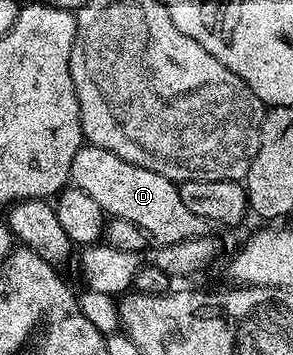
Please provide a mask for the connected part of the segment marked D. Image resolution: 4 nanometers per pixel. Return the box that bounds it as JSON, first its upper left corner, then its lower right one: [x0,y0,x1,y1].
[70,144,205,246]

